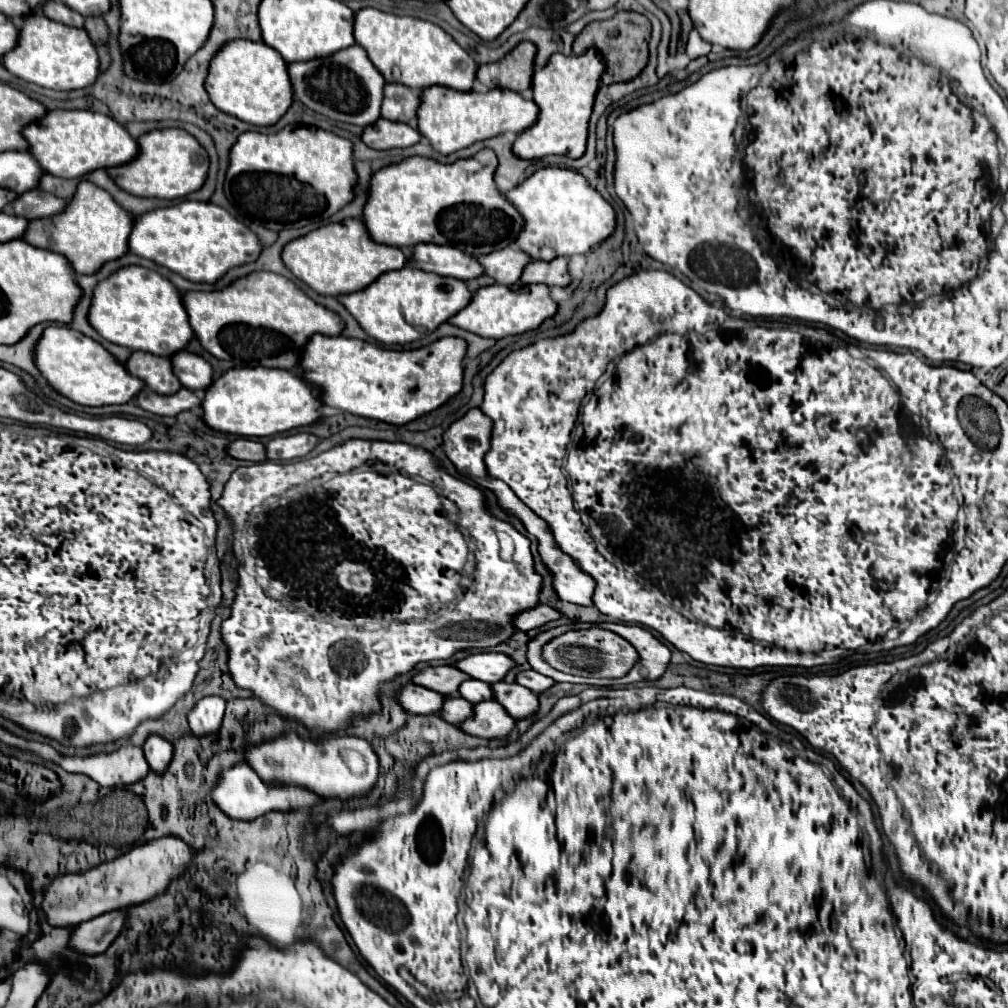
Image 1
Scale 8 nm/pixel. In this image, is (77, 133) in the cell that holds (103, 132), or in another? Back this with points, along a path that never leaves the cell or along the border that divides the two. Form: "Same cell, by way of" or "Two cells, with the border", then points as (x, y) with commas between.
Same cell, by way of (90, 122)

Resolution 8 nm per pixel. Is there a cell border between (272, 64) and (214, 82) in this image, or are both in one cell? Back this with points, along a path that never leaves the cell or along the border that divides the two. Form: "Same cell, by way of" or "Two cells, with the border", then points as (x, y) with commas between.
Same cell, by way of (271, 63)

